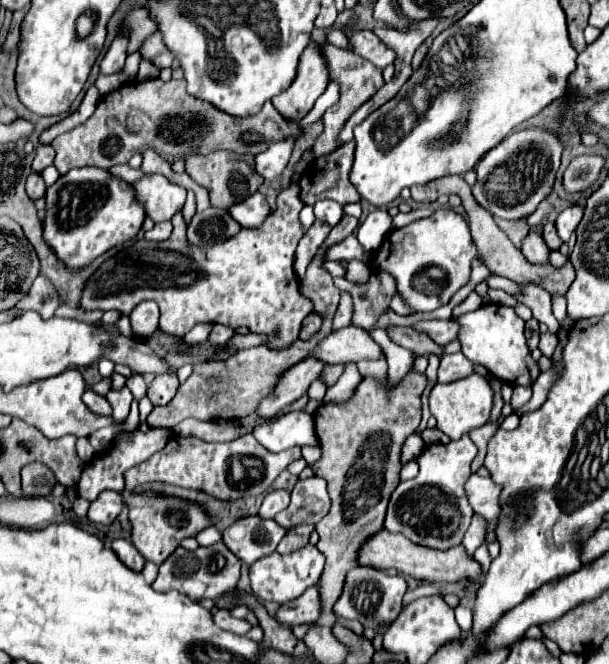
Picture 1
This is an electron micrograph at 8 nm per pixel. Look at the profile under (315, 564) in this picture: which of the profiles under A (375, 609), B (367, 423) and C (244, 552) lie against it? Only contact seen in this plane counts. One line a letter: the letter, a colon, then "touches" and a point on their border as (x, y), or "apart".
A: apart
B: touches (324, 562)
C: touches (262, 558)

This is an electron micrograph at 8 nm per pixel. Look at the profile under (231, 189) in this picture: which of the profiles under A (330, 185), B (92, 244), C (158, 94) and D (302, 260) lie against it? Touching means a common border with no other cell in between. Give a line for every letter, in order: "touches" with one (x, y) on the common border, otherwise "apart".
A: apart
B: apart
C: touches (201, 153)
D: apart

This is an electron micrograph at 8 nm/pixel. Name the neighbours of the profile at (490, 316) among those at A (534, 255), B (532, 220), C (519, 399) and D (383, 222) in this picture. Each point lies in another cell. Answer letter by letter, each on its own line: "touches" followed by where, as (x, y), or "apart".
A: apart
B: apart
C: touches (521, 385)
D: apart

